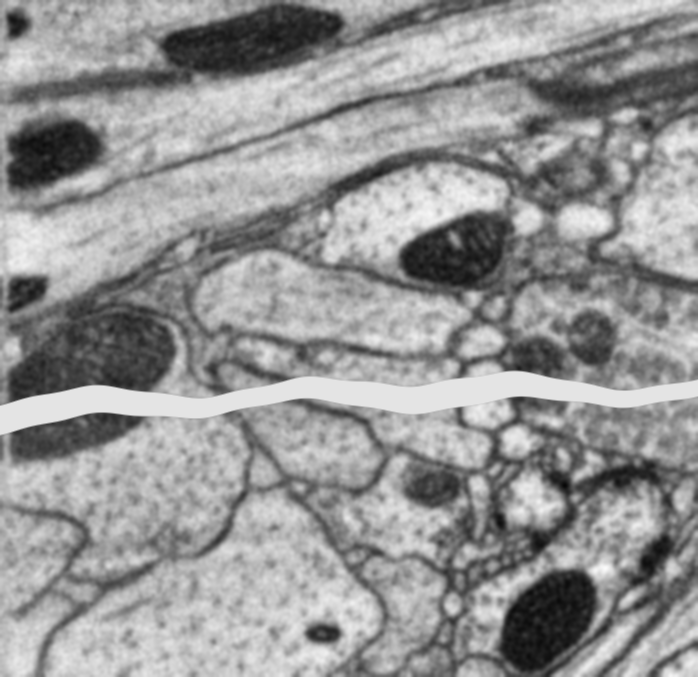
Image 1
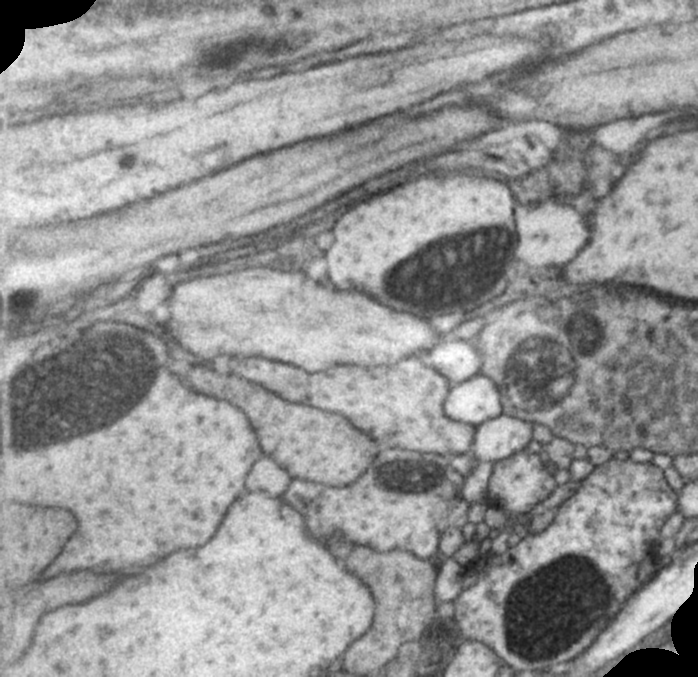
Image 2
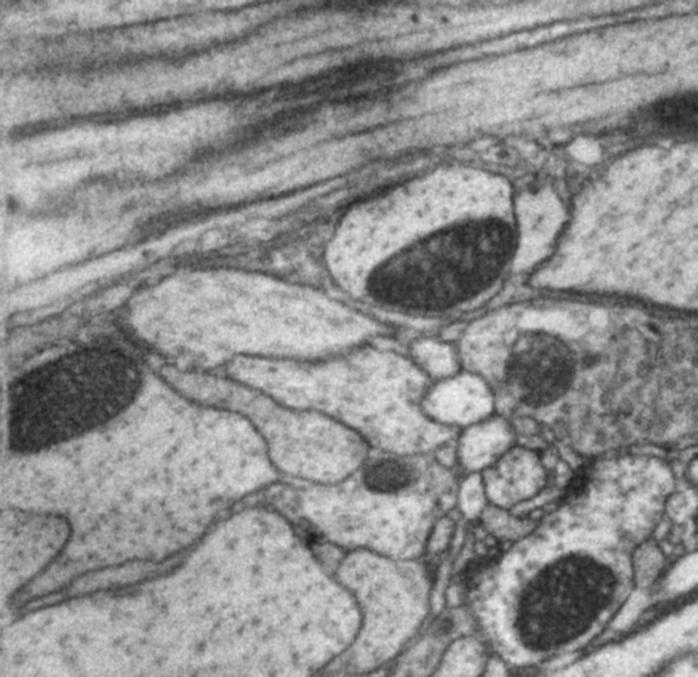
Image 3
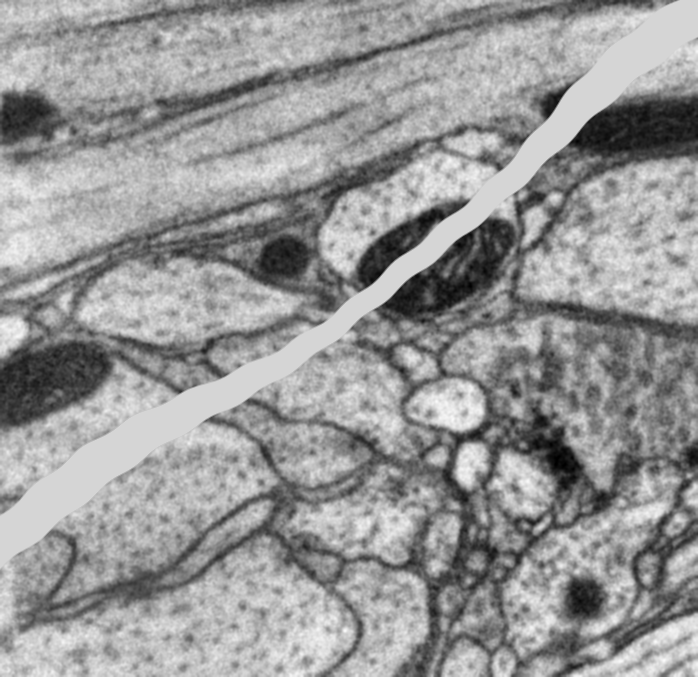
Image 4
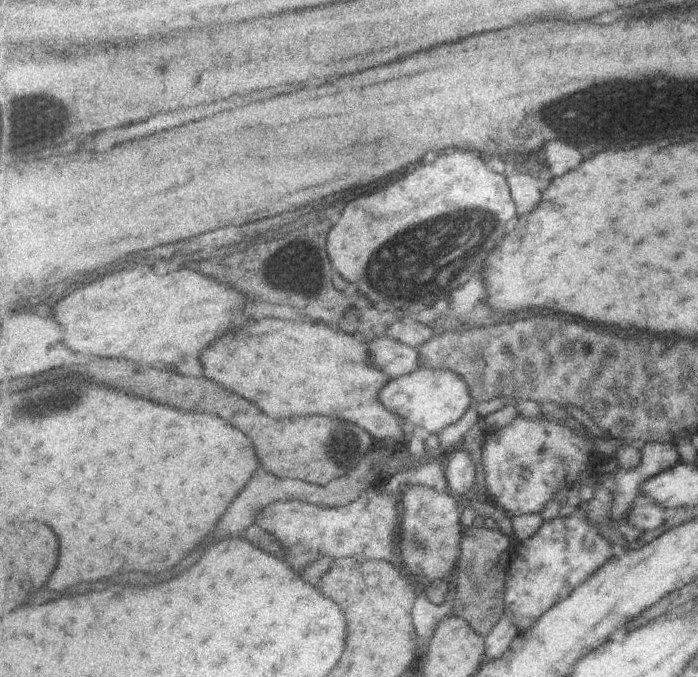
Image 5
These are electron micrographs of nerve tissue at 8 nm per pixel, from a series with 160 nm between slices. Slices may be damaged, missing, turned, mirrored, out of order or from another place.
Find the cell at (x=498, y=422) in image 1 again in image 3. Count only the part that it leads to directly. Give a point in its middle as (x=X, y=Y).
(x=466, y=400)

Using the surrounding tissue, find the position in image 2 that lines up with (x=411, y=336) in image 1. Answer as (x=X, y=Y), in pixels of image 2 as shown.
(x=412, y=354)

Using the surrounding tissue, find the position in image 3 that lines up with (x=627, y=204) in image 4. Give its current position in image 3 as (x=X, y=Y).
(x=622, y=198)

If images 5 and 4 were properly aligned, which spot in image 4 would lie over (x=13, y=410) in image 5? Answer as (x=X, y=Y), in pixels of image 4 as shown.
(x=0, y=392)

